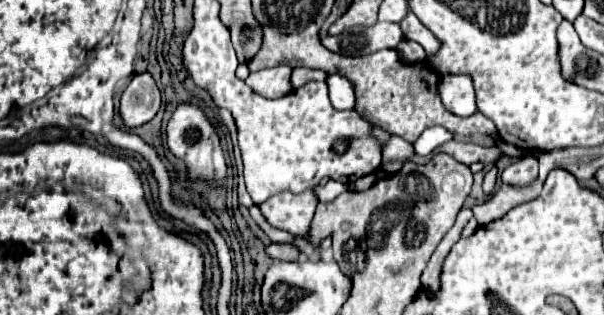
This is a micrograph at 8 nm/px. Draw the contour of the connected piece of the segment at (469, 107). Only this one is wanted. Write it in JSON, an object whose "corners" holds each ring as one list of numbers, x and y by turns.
{"corners":[[445,75,439,81,439,97,447,111,459,117,469,117,477,111,475,91,469,75]]}

